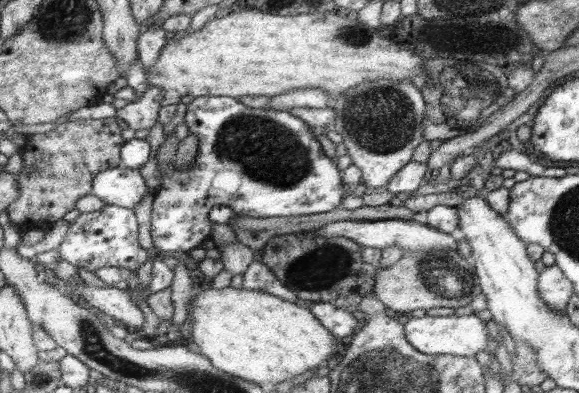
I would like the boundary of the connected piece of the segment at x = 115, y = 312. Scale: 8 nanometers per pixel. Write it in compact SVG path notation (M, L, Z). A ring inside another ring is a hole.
M81 278L76 285L81 290L81 296L85 298L87 306L97 307L110 315L118 324L122 324L135 334L140 334L145 315L139 306L131 299L129 290L115 287L95 287L86 284Z

